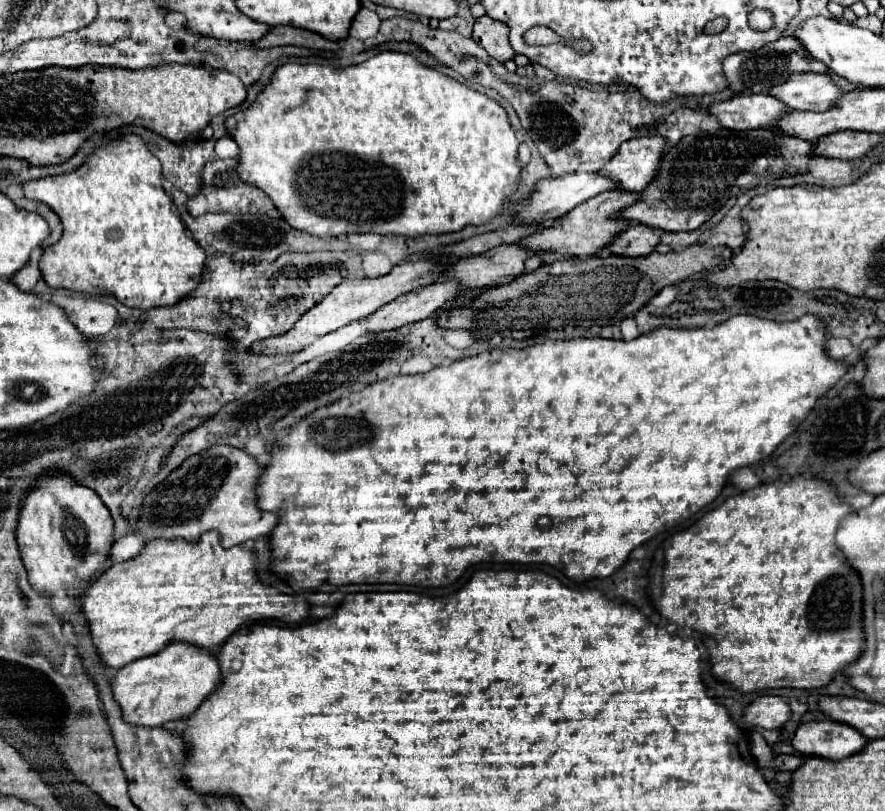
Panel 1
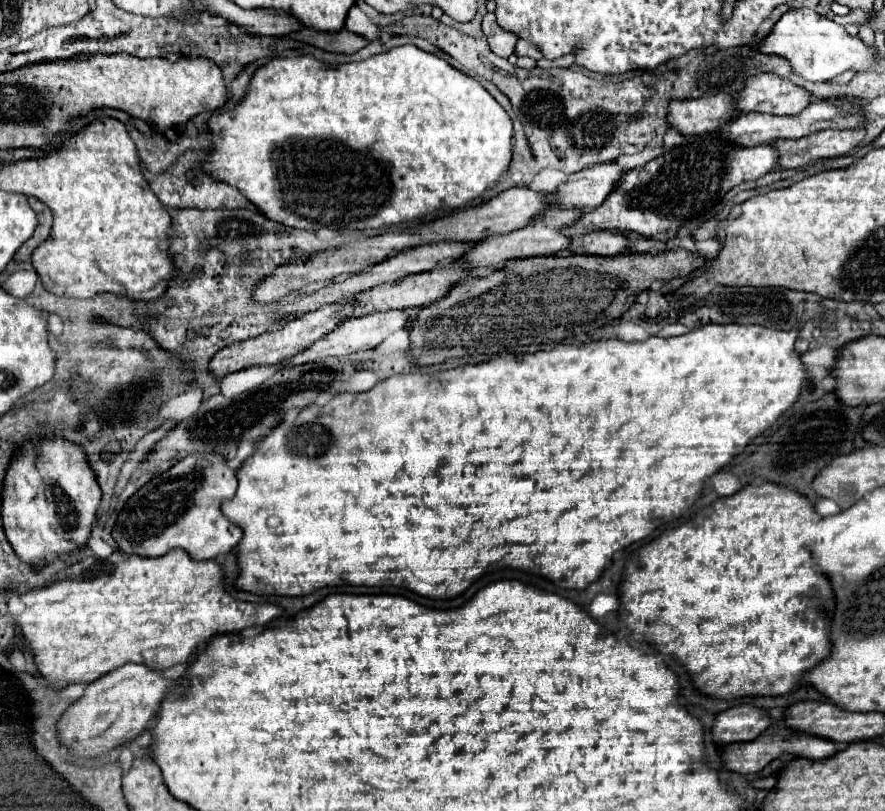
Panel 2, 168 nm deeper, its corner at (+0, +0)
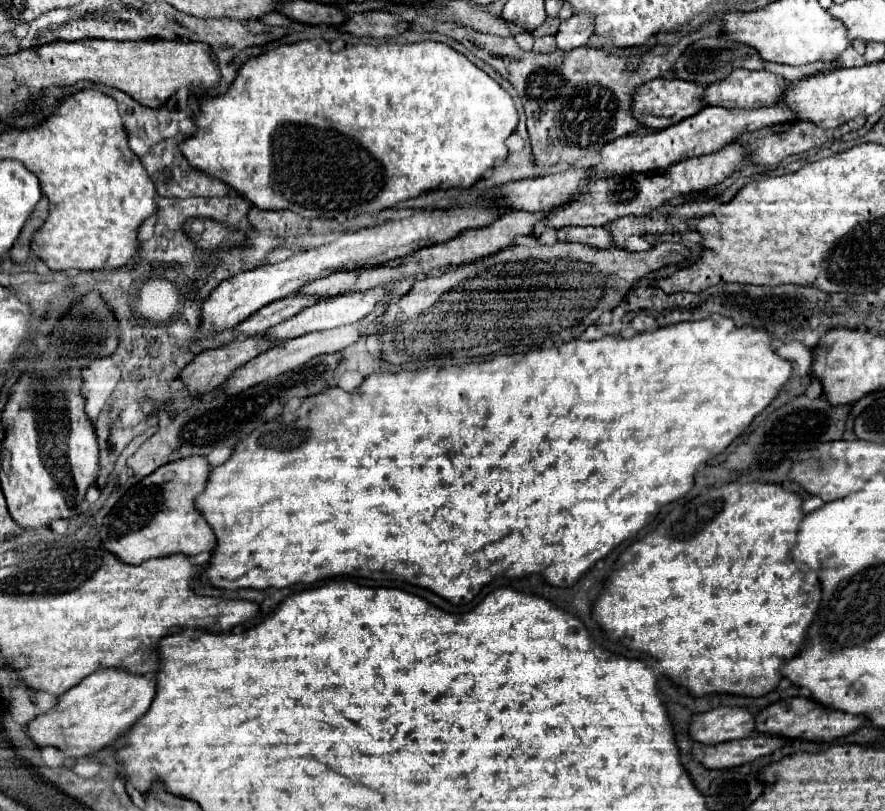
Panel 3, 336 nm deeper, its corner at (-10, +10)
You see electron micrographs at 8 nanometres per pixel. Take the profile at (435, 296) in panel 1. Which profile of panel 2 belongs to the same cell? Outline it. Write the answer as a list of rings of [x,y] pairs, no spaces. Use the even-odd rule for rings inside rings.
[[[402,308],[402,310],[384,310],[378,314],[366,314],[362,318],[350,318],[346,322],[342,322],[342,326],[338,326],[334,332],[326,334],[324,338],[320,338],[316,344],[312,344],[310,348],[306,348],[302,354],[282,362],[280,366],[288,366],[288,364],[304,364],[304,362],[314,362],[326,356],[346,356],[346,354],[354,354],[358,350],[368,350],[368,348],[376,348],[382,340],[386,340],[392,332],[406,328],[408,322],[408,312],[410,308]]]

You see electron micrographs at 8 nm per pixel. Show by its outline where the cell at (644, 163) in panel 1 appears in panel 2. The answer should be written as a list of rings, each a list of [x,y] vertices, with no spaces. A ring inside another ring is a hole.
[[[604,162],[580,170],[556,188],[558,204],[582,210],[596,208],[604,202],[604,198],[610,196],[618,180],[622,180],[622,174],[626,174],[626,170],[620,168],[618,162]]]

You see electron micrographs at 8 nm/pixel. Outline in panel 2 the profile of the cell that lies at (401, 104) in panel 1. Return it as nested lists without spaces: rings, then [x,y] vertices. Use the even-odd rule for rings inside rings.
[[[414,44],[392,48],[384,54],[370,56],[362,62],[350,62],[338,66],[324,64],[312,56],[274,58],[256,70],[248,88],[248,96],[234,110],[214,114],[208,120],[208,128],[212,132],[214,152],[210,154],[210,162],[206,162],[204,168],[210,170],[214,178],[238,188],[268,218],[278,220],[284,226],[302,228],[302,230],[320,230],[320,228],[380,230],[384,226],[416,222],[422,216],[442,208],[444,210],[466,208],[472,200],[480,198],[488,188],[498,184],[498,178],[508,170],[512,160],[512,120],[508,112],[474,78],[452,68],[442,58],[416,48]]]

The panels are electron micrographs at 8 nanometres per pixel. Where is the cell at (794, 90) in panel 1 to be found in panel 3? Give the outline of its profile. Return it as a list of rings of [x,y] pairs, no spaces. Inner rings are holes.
[[[736,68],[724,80],[708,84],[704,104],[720,108],[764,108],[774,106],[784,94],[788,82],[772,72],[750,72]],[[782,82],[782,84],[780,84]]]

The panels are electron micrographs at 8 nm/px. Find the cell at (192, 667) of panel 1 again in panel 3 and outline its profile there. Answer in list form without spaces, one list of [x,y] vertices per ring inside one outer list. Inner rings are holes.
[[[98,670],[58,696],[52,710],[38,714],[28,726],[28,738],[36,748],[54,746],[64,752],[66,758],[80,758],[96,754],[110,746],[122,732],[126,732],[140,716],[146,714],[156,694],[152,678],[134,676],[124,670]]]

